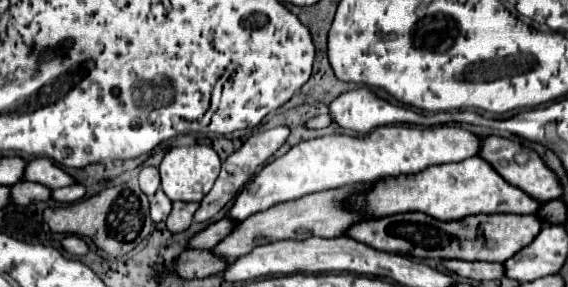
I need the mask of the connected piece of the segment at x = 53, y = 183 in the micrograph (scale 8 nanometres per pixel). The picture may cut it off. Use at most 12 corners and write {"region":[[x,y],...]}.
{"region":[[50,158],[30,160],[22,180],[52,190],[74,184],[74,178]]}

